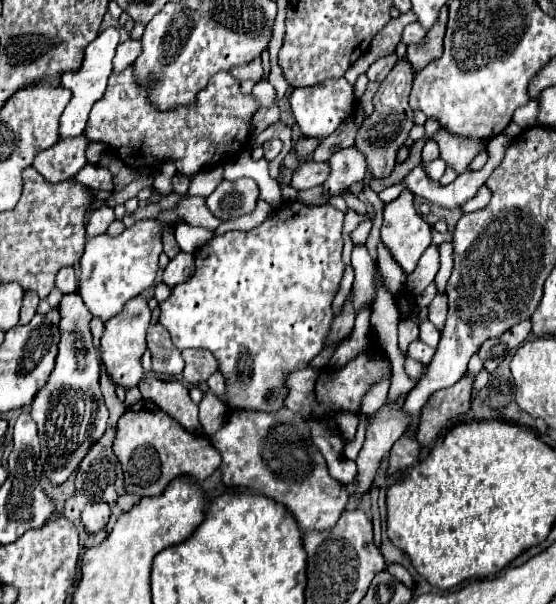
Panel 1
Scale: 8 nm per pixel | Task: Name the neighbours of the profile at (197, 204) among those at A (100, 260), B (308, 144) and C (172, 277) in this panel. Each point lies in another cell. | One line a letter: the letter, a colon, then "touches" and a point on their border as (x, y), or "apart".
A: touches (171, 220)
B: apart
C: apart

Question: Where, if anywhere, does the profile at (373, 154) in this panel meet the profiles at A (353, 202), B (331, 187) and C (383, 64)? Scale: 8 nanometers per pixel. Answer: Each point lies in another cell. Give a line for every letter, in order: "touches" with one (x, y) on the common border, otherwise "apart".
A: apart
B: touches (362, 154)
C: touches (389, 72)

